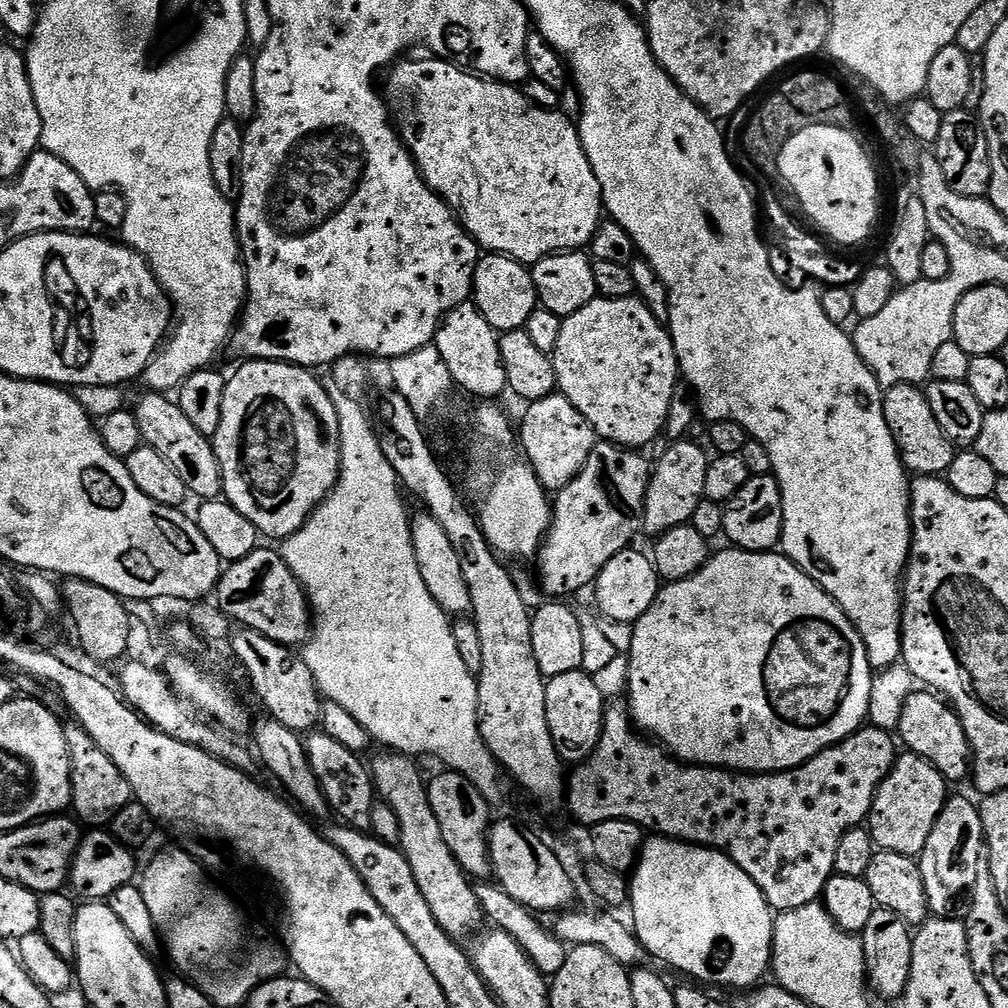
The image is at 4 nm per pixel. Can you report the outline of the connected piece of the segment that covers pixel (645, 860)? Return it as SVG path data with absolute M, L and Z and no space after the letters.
M659 834L653 835L651 838L645 839L644 848L640 851L640 859L636 861L636 866L634 869L634 875L630 880L630 909L632 908L632 920L631 923L634 925L634 931L638 939L642 942L642 946L649 952L653 958L657 961L661 960L664 964L669 964L672 968L677 968L680 972L685 972L688 976L693 976L693 981L699 982L704 986L712 986L708 984L717 984L720 988L740 988L736 990L752 990L757 987L761 983L760 980L765 975L766 977L770 972L770 965L772 962L772 926L774 923L774 913L770 905L766 902L766 898L762 894L762 890L756 883L752 881L750 878L750 874L746 874L746 870L742 870L738 865L732 861L732 859L726 855L725 852L718 852L714 848L701 848L698 844L685 844L683 840L674 840L667 836L661 836Z

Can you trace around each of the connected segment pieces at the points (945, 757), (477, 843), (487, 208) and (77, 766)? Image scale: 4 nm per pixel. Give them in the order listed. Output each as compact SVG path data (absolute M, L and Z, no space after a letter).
M917 690L910 694L910 698L906 698L906 706L902 706L902 714L900 715L898 735L900 735L901 740L899 743L901 745L904 743L903 747L907 751L912 752L915 756L920 756L923 760L929 760L944 775L945 780L955 782L955 780L965 779L967 781L969 779L974 757L972 747L966 738L966 730L957 718L955 711L937 693L931 690Z
M440 770L433 780L427 781L427 785L430 806L434 810L434 818L438 818L438 826L442 826L442 838L446 838L450 854L454 854L469 877L487 881L492 876L492 859L488 853L489 801L460 772Z
M427 58L428 60L412 60L409 64L400 62L391 69L392 77L388 80L388 92L386 91L386 103L390 109L391 119L394 121L395 127L400 133L400 138L403 140L404 145L408 148L412 154L412 159L415 160L417 168L424 175L424 180L435 190L442 199L448 203L448 207L456 213L459 221L463 224L465 230L472 235L472 239L480 245L481 249L488 254L499 254L501 256L509 256L511 260L519 260L521 264L525 266L531 266L537 264L542 258L547 256L553 256L555 252L570 252L573 250L584 250L589 247L594 238L594 234L598 230L602 217L605 215L604 211L604 199L602 198L602 190L598 186L598 178L594 178L594 170L590 166L590 158L586 158L586 150L582 146L580 141L580 130L575 123L572 124L567 120L566 117L560 113L560 110L553 110L551 108L540 108L538 105L533 104L527 96L524 95L523 91L519 87L505 84L499 80L487 79L471 70L465 70L461 65L453 62L448 58Z
M69 723L65 727L64 733L68 739L68 753L72 767L72 803L70 808L75 819L84 826L87 824L92 824L88 826L111 825L112 819L118 814L118 810L122 810L122 806L133 803L134 797L130 782L126 782L122 770L118 770L118 766L114 766L112 759L103 752L102 746L98 746L94 742L94 738L90 738L90 734L86 734L86 730L81 728L79 724Z

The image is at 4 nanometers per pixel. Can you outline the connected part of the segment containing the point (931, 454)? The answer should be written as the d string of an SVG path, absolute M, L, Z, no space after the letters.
M899 384L887 389L884 393L884 413L886 426L890 426L890 434L894 434L905 469L916 476L943 477L950 462L954 462L958 448L946 430L938 426L938 418L934 418L934 410L930 410L927 391L915 384Z

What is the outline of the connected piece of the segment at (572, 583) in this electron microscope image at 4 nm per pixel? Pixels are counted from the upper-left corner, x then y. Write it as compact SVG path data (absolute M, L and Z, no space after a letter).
M597 442L590 450L590 458L582 466L582 470L575 478L555 493L552 504L552 524L548 527L548 534L540 546L538 561L540 560L540 584L544 587L545 597L568 598L584 587L595 585L598 574L614 554L629 547L632 539L642 528L644 518L644 499L648 489L650 475L650 460L639 451L622 448L618 444Z

